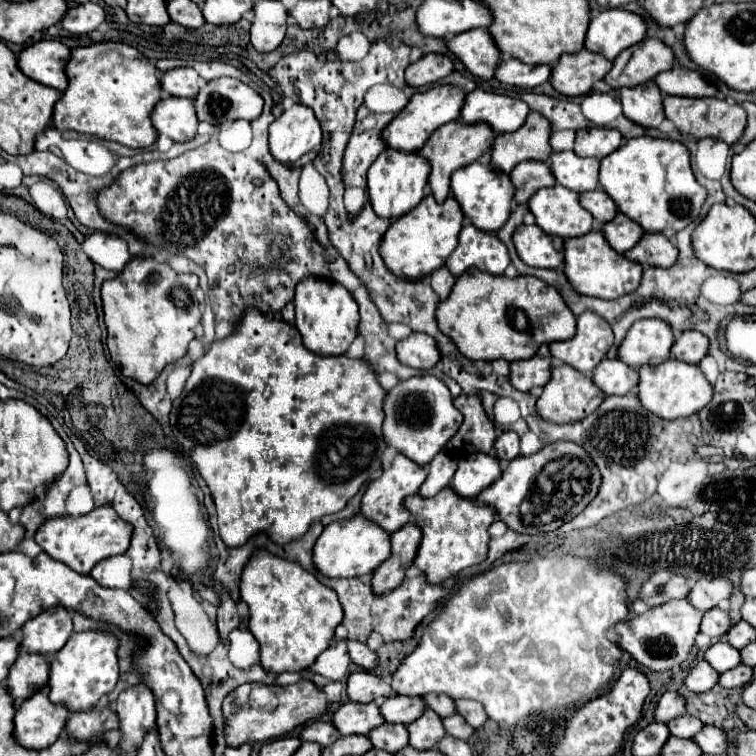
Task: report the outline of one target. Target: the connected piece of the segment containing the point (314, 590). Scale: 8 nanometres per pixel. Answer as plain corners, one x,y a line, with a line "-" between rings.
255,551
241,577
241,599
249,605
249,631
261,647
261,665
271,673
301,673
333,641
337,625
343,621
343,609
335,591
321,585
301,565
279,561
271,553

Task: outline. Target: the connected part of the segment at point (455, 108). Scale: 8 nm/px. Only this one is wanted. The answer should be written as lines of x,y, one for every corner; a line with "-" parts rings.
431,87
429,91
415,93
409,99
409,103
403,107
403,111
399,111
397,117
391,123
387,123
387,127
383,129
381,139
383,139
385,147
397,149
403,153
419,151
437,127
441,127
449,121
455,121
459,117
459,109
463,107
463,99
465,99
465,93
457,87

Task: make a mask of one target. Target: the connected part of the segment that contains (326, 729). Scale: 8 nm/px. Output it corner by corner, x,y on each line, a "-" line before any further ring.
323,719
313,721
311,725
307,725
307,727
301,731
301,739
305,739
305,741
315,741
315,743
319,743
319,745
323,745
323,747
335,743
339,737
341,737
341,733
337,733
335,725
333,725
331,721
323,721

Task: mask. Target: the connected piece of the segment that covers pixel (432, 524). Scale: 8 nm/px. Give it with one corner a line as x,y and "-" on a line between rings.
449,487
439,491
435,497
419,497
411,495
405,499
405,509
411,513
415,525
423,531
423,539
417,549
417,557
413,565
425,575
429,585
441,583
457,571
479,565
487,557
489,535
487,529
495,519
495,511
491,507
479,505
477,501
457,497

